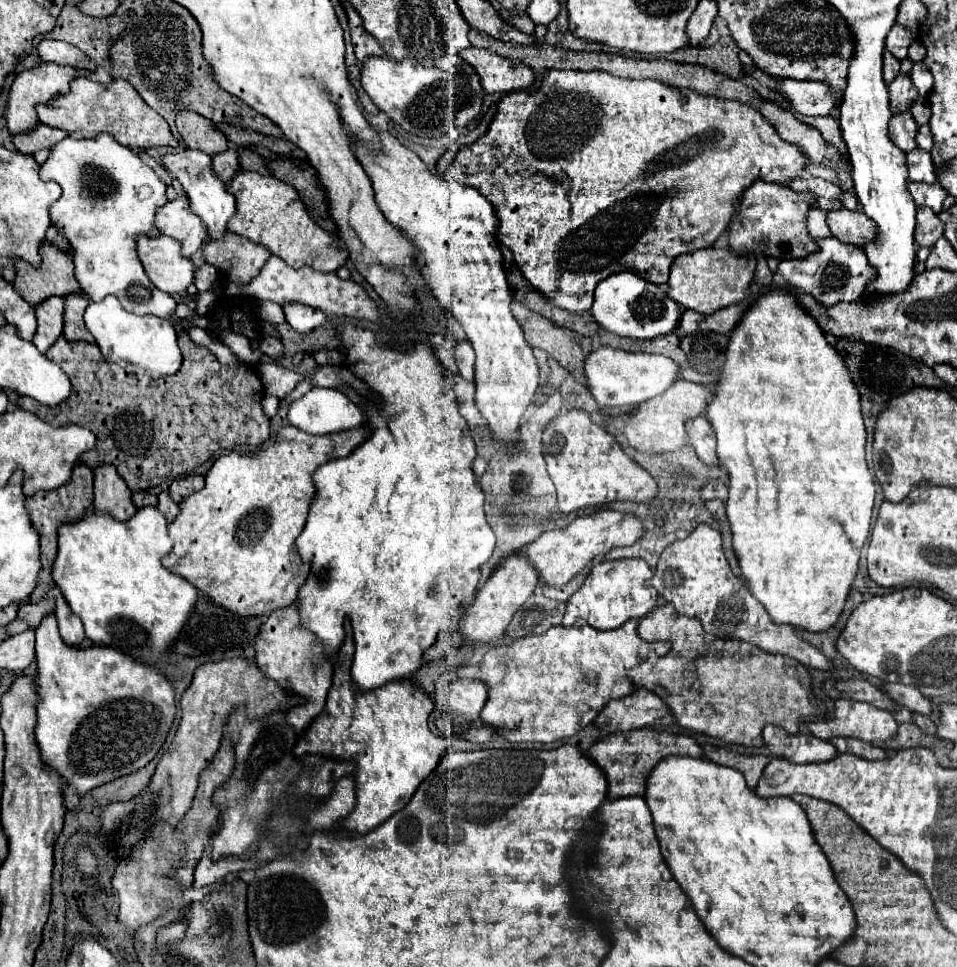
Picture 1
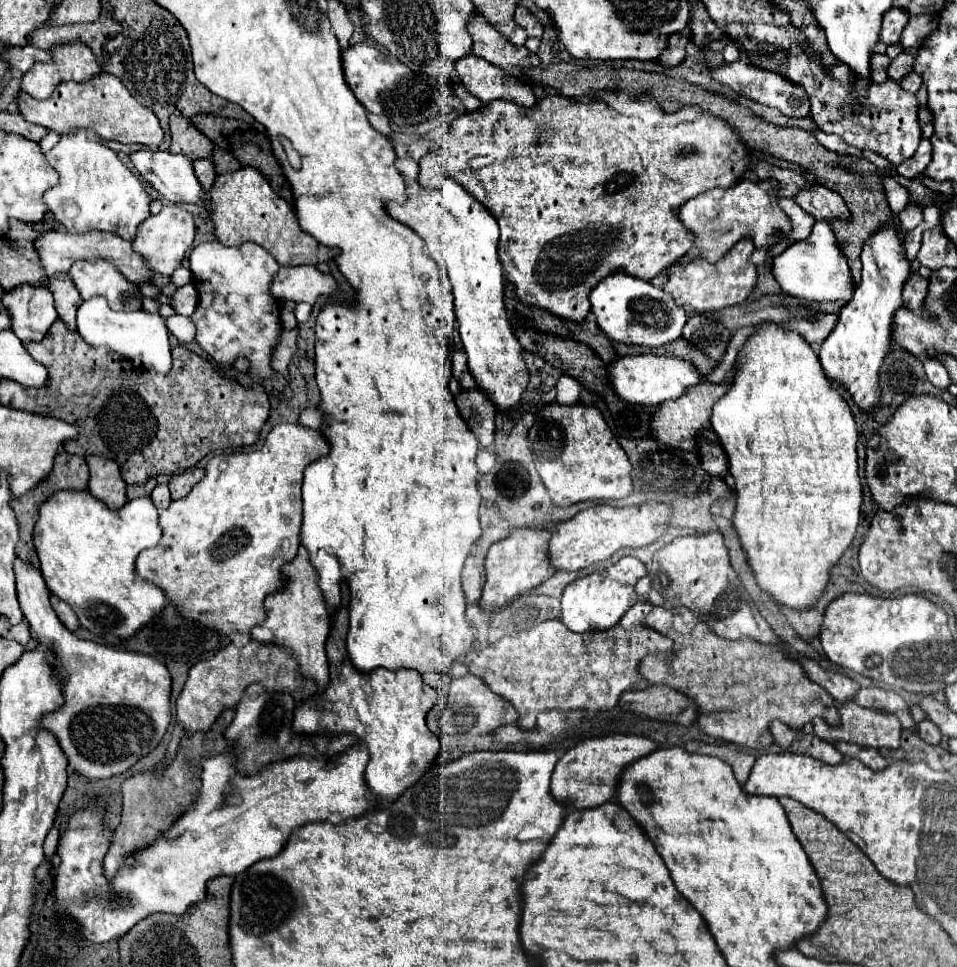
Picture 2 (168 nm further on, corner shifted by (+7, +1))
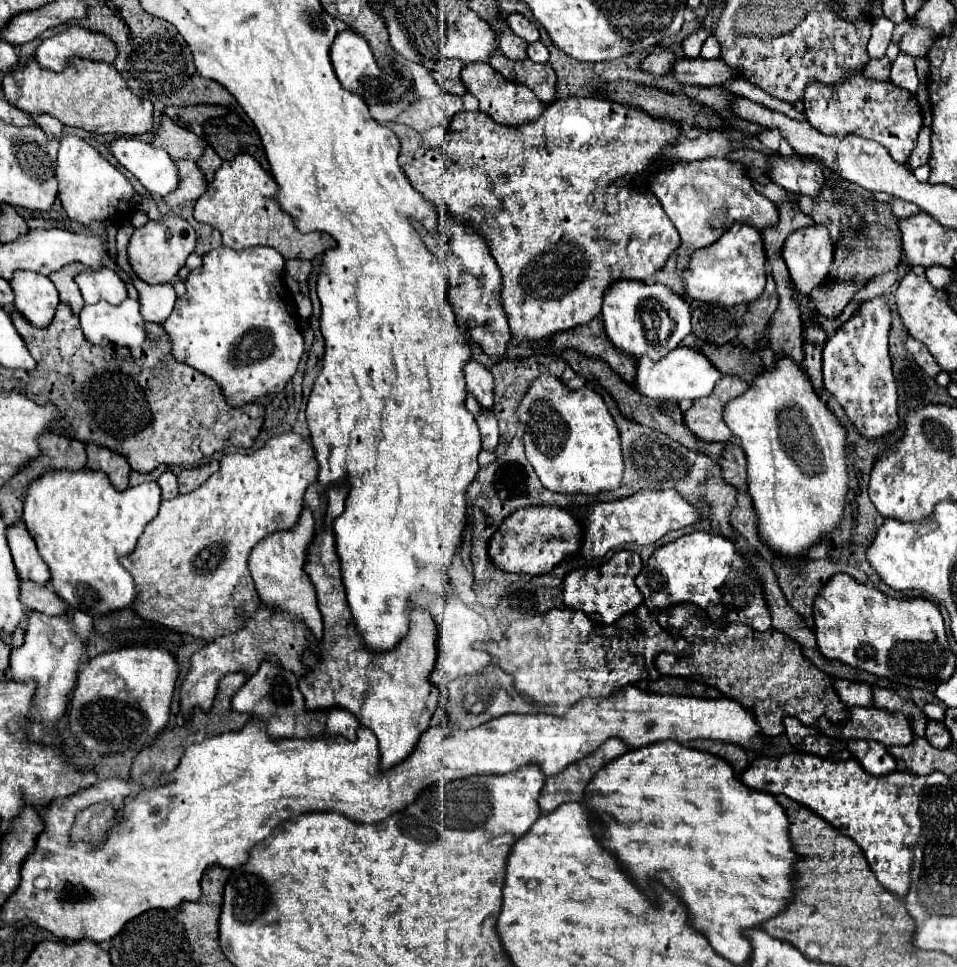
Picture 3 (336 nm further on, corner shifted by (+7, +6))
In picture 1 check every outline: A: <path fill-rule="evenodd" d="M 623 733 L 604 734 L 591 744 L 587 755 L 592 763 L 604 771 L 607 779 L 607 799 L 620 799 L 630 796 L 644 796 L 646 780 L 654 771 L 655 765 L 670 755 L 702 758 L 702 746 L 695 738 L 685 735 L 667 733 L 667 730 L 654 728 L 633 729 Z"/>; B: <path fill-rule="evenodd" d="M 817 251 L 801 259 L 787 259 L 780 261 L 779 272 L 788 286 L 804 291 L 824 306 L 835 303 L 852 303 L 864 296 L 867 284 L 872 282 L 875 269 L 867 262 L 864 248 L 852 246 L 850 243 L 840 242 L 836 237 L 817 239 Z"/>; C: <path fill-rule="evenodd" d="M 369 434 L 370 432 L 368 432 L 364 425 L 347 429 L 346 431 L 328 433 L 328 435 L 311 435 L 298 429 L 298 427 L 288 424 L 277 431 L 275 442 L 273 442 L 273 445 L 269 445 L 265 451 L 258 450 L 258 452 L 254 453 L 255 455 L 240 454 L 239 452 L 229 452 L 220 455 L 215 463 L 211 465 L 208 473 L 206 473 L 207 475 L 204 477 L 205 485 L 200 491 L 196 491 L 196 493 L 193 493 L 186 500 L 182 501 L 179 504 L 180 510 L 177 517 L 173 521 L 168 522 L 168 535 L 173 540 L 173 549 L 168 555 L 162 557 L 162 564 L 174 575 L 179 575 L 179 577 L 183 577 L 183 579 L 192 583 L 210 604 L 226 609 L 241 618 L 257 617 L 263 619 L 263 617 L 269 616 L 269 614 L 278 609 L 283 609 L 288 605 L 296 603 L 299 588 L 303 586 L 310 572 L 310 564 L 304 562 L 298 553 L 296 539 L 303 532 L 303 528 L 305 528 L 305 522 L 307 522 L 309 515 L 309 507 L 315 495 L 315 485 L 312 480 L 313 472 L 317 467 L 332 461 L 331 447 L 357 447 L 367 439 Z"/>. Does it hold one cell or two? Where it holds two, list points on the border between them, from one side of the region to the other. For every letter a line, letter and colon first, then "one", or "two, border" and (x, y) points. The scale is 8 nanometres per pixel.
A: one
B: one
C: one

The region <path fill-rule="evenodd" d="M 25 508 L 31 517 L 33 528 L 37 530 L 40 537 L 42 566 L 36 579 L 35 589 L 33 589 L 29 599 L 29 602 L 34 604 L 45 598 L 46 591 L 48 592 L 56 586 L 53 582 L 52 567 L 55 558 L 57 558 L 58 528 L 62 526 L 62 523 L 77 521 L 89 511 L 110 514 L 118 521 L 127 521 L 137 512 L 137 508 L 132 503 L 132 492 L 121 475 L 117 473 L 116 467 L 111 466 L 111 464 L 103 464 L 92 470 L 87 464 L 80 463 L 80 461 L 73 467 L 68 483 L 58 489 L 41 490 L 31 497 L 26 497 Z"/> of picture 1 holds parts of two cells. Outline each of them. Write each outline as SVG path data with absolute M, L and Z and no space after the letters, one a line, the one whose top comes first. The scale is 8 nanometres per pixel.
M80 463L72 469L71 479L64 486L51 491L37 491L31 497L25 498L25 508L31 517L33 528L37 530L40 537L40 560L41 569L39 570L36 586L31 593L29 602L39 603L45 598L45 592L55 587L52 576L52 567L57 558L58 551L58 528L62 523L74 522L83 518L83 515L91 511L94 501L94 473L87 464Z
M111 464L99 465L94 473L94 501L91 511L110 514L118 521L127 521L137 512L132 492Z

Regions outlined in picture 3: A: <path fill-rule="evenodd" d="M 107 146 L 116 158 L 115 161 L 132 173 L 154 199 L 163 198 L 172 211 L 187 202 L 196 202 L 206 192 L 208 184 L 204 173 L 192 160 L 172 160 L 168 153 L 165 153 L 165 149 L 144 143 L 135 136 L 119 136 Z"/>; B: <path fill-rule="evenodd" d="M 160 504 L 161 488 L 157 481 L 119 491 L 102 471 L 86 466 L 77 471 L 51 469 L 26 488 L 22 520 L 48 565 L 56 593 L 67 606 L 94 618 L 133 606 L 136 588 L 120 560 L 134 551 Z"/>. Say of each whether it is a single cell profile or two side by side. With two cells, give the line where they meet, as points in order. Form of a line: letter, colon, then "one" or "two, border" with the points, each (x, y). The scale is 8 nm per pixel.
A: two, border (175, 160), (173, 165), (177, 172), (177, 184), (163, 198)
B: one

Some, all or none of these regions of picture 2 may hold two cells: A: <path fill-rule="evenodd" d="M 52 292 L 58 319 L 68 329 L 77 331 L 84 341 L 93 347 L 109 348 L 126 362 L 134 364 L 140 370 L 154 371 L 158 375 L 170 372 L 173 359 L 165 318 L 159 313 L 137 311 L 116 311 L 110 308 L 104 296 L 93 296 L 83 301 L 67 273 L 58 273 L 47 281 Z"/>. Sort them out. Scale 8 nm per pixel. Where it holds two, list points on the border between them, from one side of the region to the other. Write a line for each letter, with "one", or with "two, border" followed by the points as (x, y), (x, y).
A: two, border (83, 301), (76, 311), (75, 321), (77, 330)

